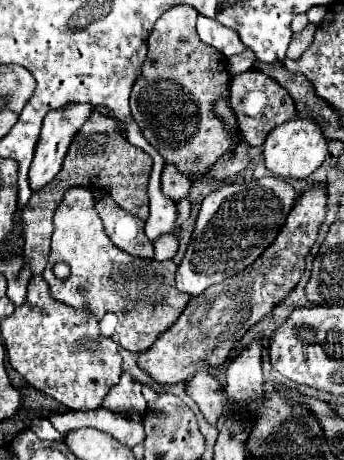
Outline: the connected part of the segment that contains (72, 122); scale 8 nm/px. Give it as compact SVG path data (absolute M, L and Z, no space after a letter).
M73 104L73 106L63 106L59 110L51 110L45 116L41 138L39 138L39 144L35 150L35 158L33 158L31 168L29 168L29 186L33 192L41 190L57 176L57 172L61 170L61 164L63 164L63 158L69 150L69 142L73 140L73 136L81 128L81 124L91 116L91 112L93 112L93 108L89 104Z

